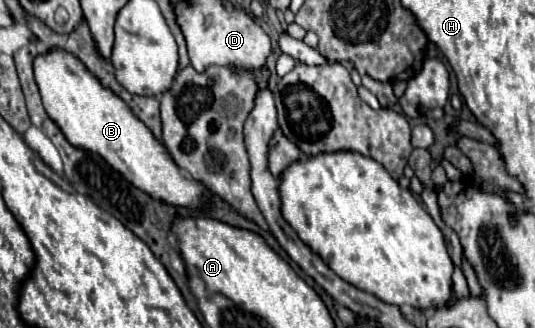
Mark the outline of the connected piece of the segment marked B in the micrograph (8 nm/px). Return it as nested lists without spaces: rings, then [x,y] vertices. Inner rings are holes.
[[[52,50],[38,56],[34,60],[34,76],[48,116],[62,128],[64,136],[76,148],[100,154],[130,184],[148,192],[156,200],[188,208],[204,206],[208,202],[210,190],[206,190],[200,182],[186,180],[166,146],[160,144],[152,132],[134,118],[132,110],[112,90],[104,88],[76,56],[64,50]]]

